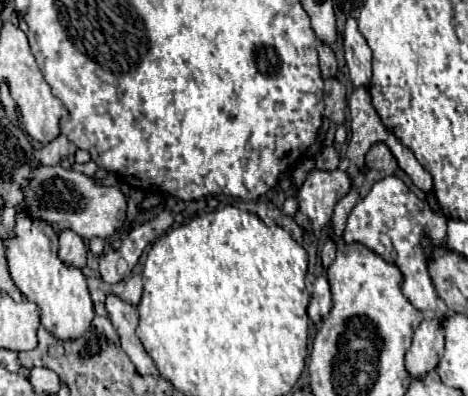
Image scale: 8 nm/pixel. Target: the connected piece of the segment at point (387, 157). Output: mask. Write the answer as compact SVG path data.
M375 143L375 145L369 149L369 153L367 153L367 157L365 157L365 165L367 165L369 173L365 175L365 185L361 185L361 191L359 191L361 197L365 197L365 195L369 193L369 189L371 189L379 179L389 177L389 175L397 175L397 177L403 179L405 184L417 197L423 200L426 199L426 193L418 189L411 182L410 178L399 169L393 153L389 151L389 147L387 147L385 143Z

